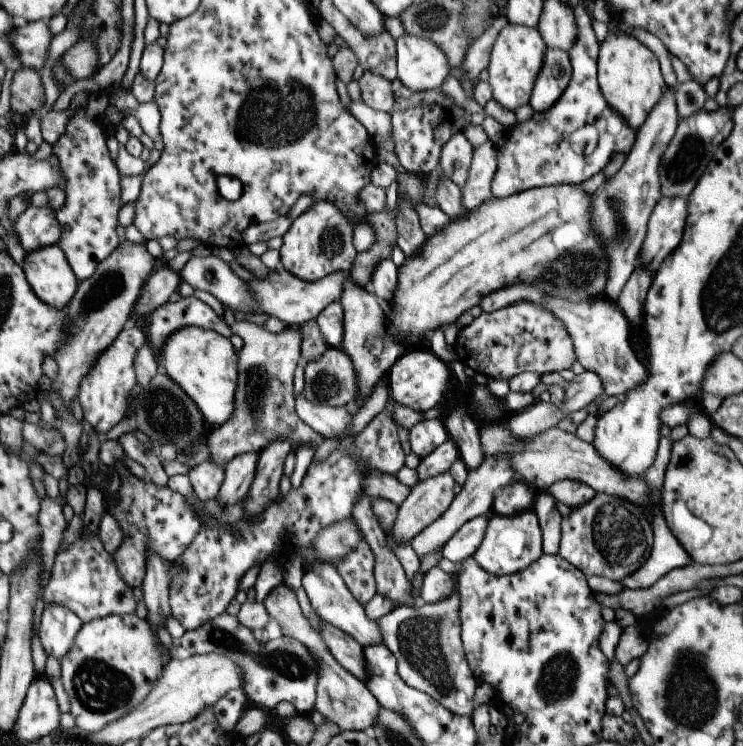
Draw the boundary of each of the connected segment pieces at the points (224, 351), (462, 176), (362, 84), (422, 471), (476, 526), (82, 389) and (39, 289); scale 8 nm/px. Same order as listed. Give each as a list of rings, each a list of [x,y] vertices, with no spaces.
[[[192,326],[171,332],[158,352],[165,374],[195,403],[207,427],[222,425],[234,409],[237,357],[227,336]]]
[[[461,133],[451,135],[441,147],[438,157],[439,172],[458,187],[466,181],[472,149],[469,141]]]
[[[365,67],[357,83],[361,102],[374,111],[389,112],[393,106],[394,98],[388,80]]]
[[[448,438],[430,452],[425,458],[419,460],[414,471],[418,481],[444,473],[451,466],[451,463],[459,457],[458,448],[451,438]]]
[[[490,514],[472,518],[460,526],[441,547],[441,556],[454,565],[471,557],[481,542]]]
[[[135,326],[122,328],[111,344],[98,354],[90,371],[85,373],[79,381],[76,399],[82,408],[82,418],[87,420],[93,430],[106,433],[125,417],[128,397],[136,386],[134,358],[142,343],[145,342],[147,342],[147,336],[143,329]]]
[[[56,244],[26,252],[20,267],[29,288],[40,301],[53,309],[65,308],[78,280]]]

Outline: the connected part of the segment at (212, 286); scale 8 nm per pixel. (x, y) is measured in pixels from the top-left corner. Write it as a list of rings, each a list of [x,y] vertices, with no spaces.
[[[191,257],[178,275],[193,289],[211,293],[220,304],[225,304],[231,311],[239,310],[253,313],[250,291],[246,282],[234,275],[226,263],[219,257]]]

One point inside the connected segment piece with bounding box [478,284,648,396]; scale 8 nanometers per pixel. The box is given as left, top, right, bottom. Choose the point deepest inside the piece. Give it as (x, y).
(599, 332)

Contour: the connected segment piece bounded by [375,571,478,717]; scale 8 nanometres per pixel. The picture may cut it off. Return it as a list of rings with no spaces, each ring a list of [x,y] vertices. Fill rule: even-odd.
[[[455,571],[451,574],[452,591],[447,598],[424,603],[421,607],[393,608],[375,622],[382,634],[382,643],[395,657],[401,680],[408,687],[428,694],[452,715],[469,717],[473,710],[473,690],[478,681],[468,667],[460,639],[457,575]]]

